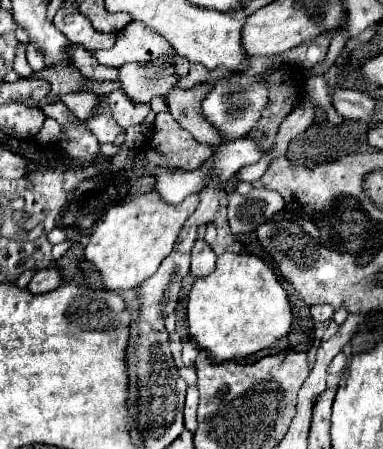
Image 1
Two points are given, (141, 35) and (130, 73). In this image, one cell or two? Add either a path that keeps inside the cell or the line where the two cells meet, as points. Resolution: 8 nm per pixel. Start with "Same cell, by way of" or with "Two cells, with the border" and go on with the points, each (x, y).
Two cells, with the border (117, 68), (124, 66), (126, 63), (146, 64), (148, 61), (163, 58), (173, 62), (181, 78)

